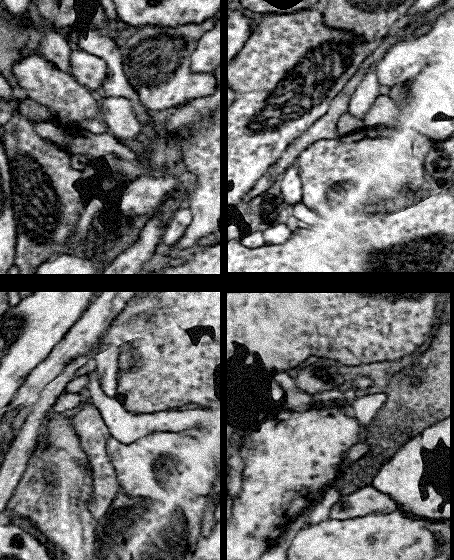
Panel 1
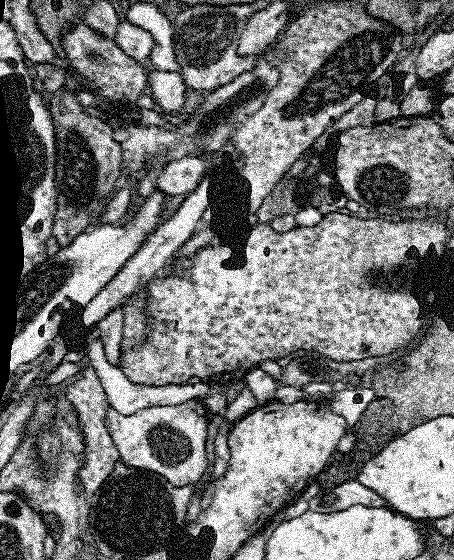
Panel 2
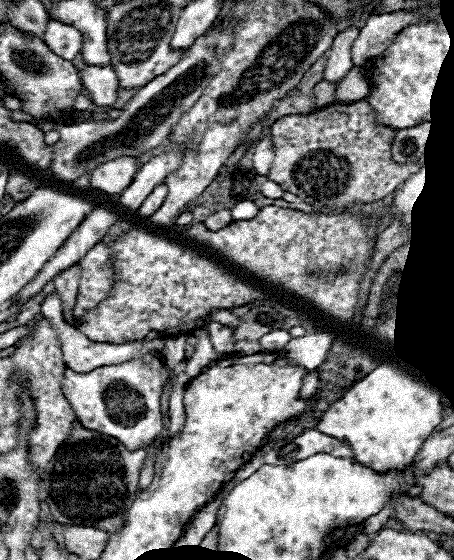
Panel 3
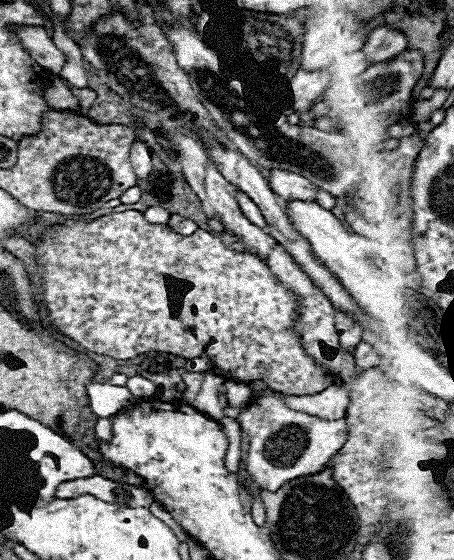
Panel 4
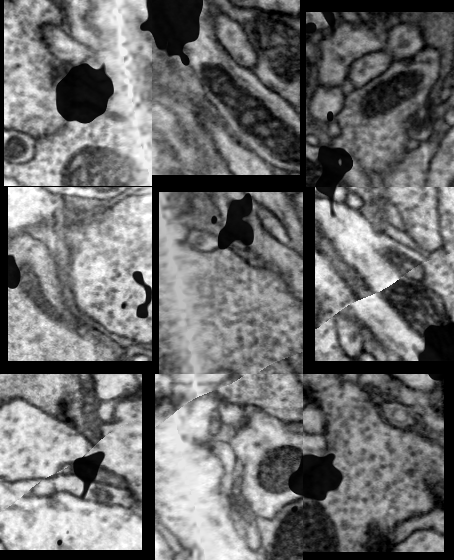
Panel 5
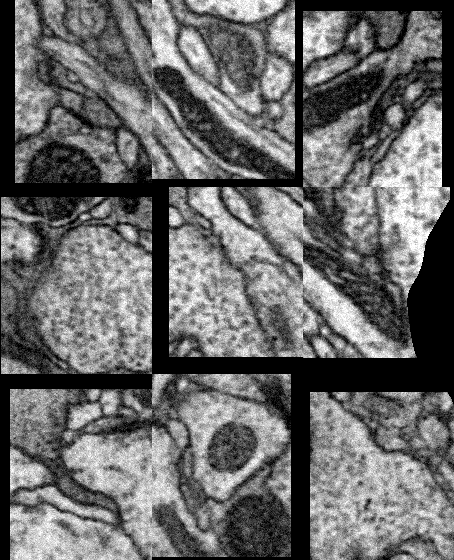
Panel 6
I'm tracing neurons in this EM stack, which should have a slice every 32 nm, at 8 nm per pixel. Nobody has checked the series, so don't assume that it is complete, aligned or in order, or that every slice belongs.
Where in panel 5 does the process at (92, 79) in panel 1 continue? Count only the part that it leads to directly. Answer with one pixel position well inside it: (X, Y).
(373, 64)

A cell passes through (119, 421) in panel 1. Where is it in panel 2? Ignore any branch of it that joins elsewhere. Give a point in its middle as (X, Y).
(126, 396)

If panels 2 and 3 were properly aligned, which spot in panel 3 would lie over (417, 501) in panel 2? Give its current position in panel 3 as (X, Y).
(376, 452)

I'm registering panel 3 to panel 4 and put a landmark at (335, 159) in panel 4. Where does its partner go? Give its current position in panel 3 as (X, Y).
(69, 151)

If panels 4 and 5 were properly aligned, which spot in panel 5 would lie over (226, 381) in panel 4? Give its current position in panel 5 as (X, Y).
(220, 406)

